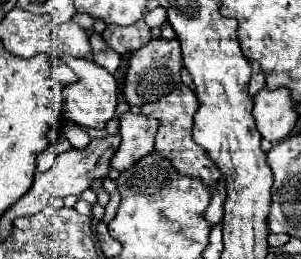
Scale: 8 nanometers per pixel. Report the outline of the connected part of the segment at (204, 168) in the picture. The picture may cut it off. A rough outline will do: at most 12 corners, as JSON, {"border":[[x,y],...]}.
{"border":[[183,81],[167,97],[141,105],[159,119],[155,151],[181,175],[215,183],[205,213],[223,221],[221,171],[191,137],[197,97]]}

